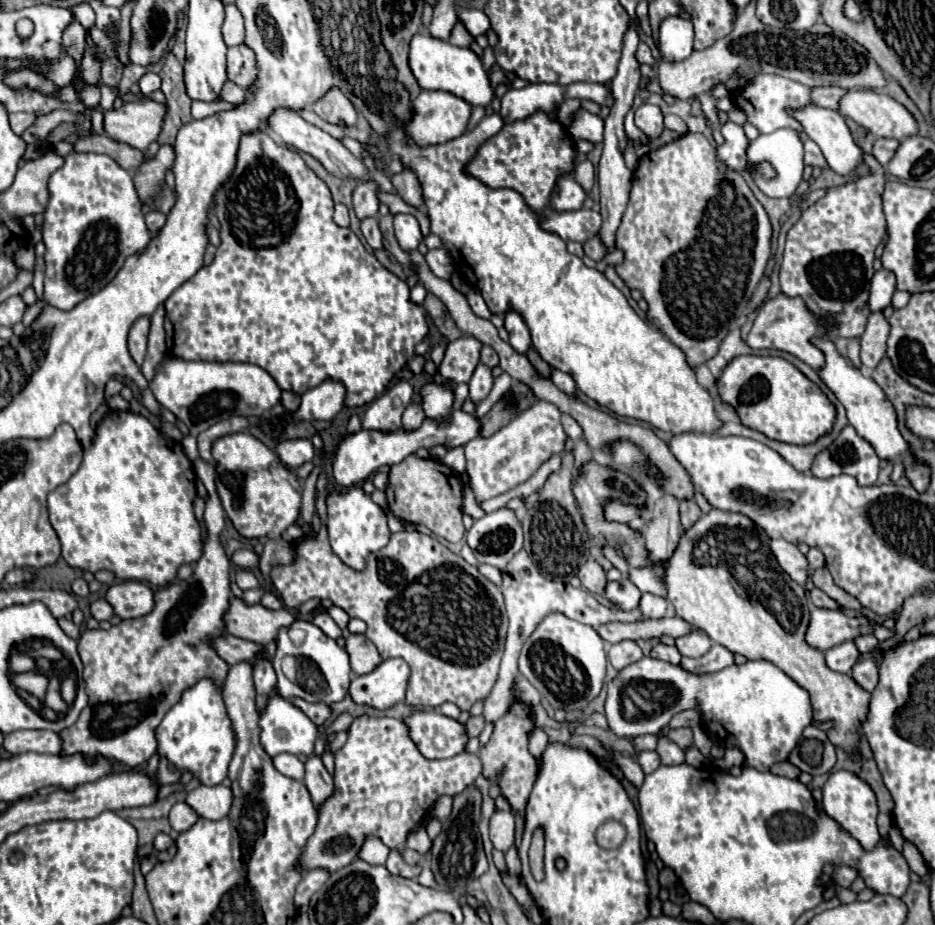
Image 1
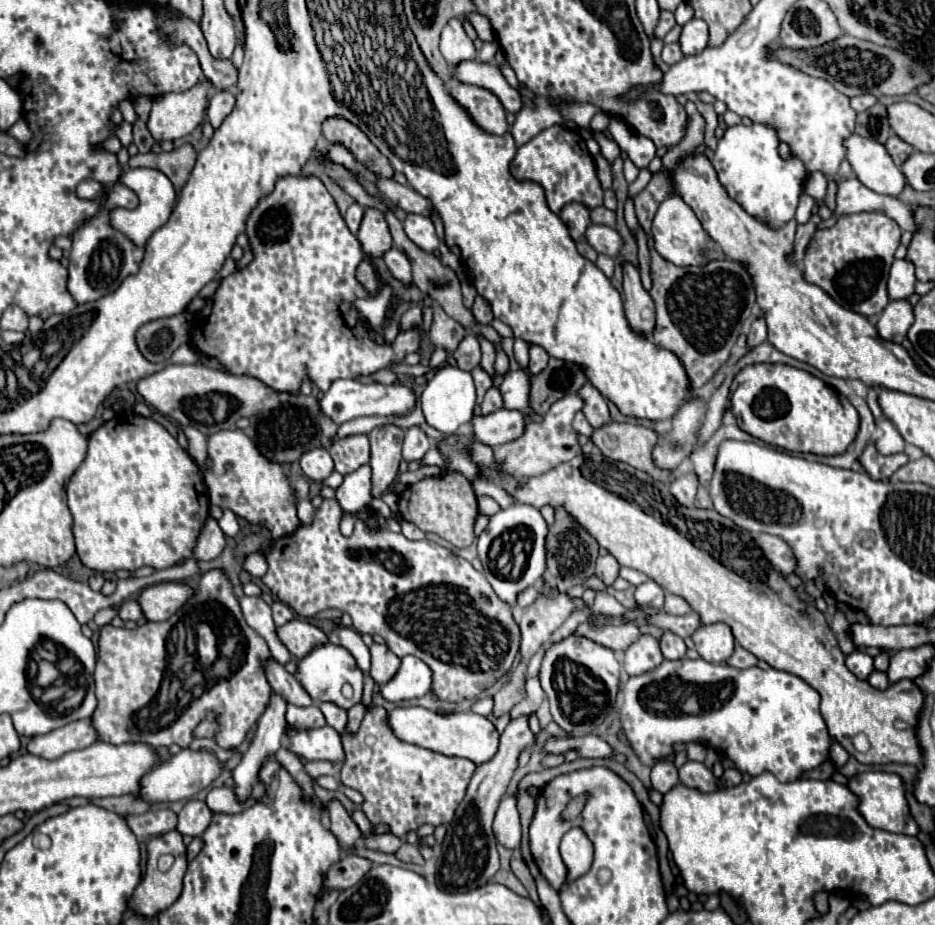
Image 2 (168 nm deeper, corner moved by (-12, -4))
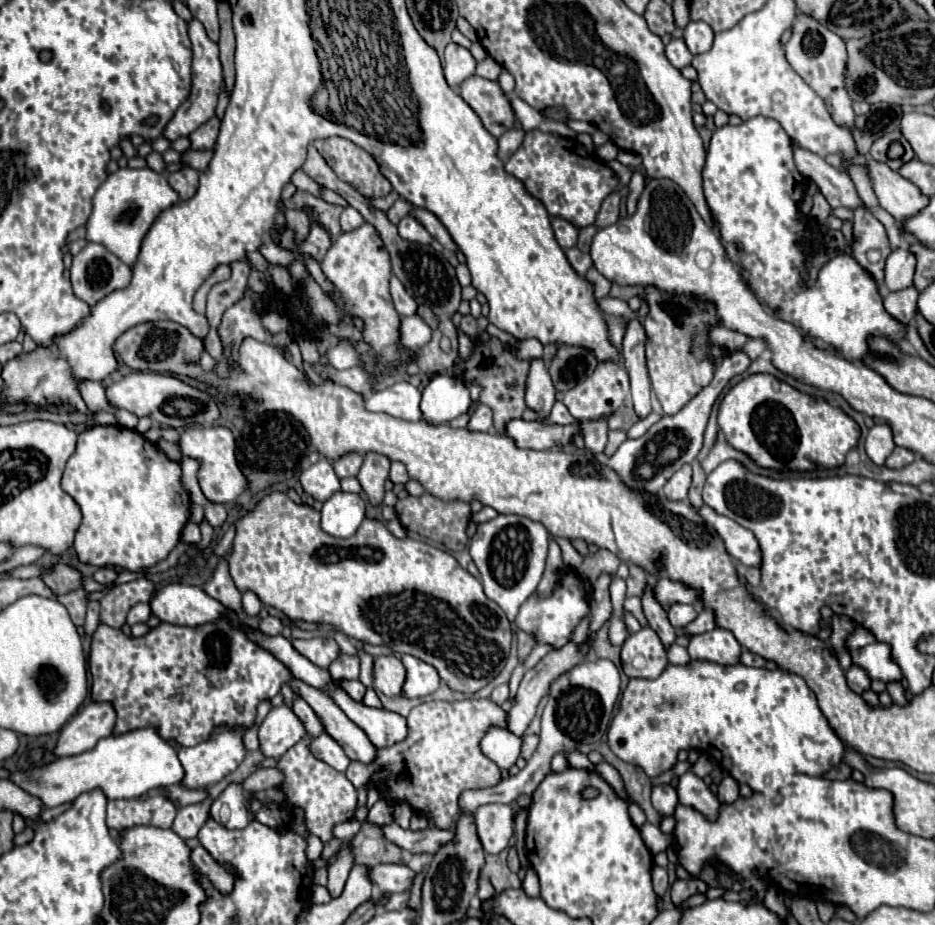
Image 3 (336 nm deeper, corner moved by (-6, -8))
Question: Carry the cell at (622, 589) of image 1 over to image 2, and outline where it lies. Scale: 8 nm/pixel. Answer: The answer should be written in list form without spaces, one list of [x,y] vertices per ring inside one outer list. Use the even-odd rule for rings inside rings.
[[[648,579],[642,585],[638,585],[638,589],[636,589],[636,601],[640,605],[662,607],[664,605],[664,597],[666,597],[666,591],[656,581],[652,581],[652,579]]]

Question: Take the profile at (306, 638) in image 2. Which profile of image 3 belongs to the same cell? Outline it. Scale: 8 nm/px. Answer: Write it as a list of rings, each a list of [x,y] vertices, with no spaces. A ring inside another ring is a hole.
[[[290,639],[290,643],[294,645],[294,649],[298,649],[298,653],[314,661],[314,665],[328,667],[338,655],[338,645],[334,639]]]

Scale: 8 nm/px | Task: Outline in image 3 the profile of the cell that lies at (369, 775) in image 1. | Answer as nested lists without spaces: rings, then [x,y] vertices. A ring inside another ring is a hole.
[[[466,699],[466,701],[454,701],[454,703],[428,701],[428,703],[414,707],[406,719],[407,725],[410,727],[410,735],[402,743],[396,743],[386,749],[378,749],[378,753],[376,753],[374,761],[370,761],[370,765],[362,765],[360,761],[350,761],[350,765],[346,769],[346,777],[356,789],[372,785],[372,787],[378,787],[388,801],[408,803],[416,813],[422,813],[424,817],[428,817],[436,829],[452,829],[454,817],[458,815],[460,793],[466,789],[492,787],[500,781],[498,765],[480,753],[478,741],[492,725],[506,727],[506,713],[490,699]],[[382,769],[388,771],[388,777],[374,779],[374,773],[382,771]]]

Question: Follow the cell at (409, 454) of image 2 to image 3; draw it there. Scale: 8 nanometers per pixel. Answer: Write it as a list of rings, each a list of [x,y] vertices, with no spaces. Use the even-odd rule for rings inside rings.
[[[394,461],[390,467],[390,481],[394,483],[408,483],[410,475],[406,473],[406,467],[400,461]]]

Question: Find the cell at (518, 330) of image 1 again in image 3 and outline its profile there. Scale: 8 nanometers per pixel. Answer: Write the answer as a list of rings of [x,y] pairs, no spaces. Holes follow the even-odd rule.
[[[542,359],[530,361],[530,373],[526,379],[526,405],[530,409],[540,411],[542,415],[548,415],[554,405],[554,385],[550,381],[548,369]]]

